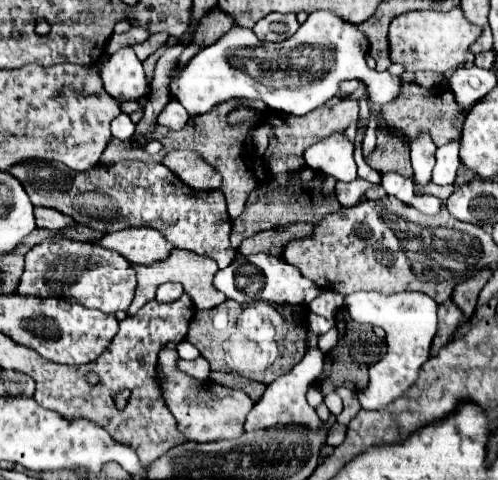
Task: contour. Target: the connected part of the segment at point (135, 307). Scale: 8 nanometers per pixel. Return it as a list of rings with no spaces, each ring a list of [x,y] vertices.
[[[174,248],[172,254],[170,254],[164,262],[156,262],[156,264],[152,264],[152,266],[138,266],[138,264],[136,264],[134,270],[136,270],[136,276],[138,276],[138,288],[136,288],[134,300],[132,300],[130,308],[128,308],[128,314],[130,314],[130,316],[136,314],[146,302],[154,300],[156,288],[158,288],[160,284],[164,284],[164,282],[170,282],[170,280],[180,282],[180,284],[184,286],[184,292],[188,292],[188,294],[192,296],[194,306],[200,308],[200,310],[216,308],[216,306],[220,306],[222,302],[226,302],[226,296],[214,288],[214,274],[218,272],[218,266],[216,266],[216,262],[214,262],[212,258],[208,258],[208,256],[200,256],[200,254],[194,254],[194,252],[188,252],[188,250],[178,250],[178,248]]]

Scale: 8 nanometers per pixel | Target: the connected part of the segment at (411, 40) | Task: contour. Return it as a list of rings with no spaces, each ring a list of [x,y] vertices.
[[[452,8],[450,12],[406,12],[392,20],[390,24],[390,60],[406,66],[406,70],[436,70],[446,72],[450,68],[472,66],[474,54],[470,46],[482,34],[482,28],[470,24],[464,18],[462,8]]]

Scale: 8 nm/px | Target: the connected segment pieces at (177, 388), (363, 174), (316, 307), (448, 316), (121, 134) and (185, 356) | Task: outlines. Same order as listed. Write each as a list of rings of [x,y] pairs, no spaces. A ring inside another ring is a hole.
[[[162,348],[158,354],[158,372],[164,374],[160,382],[162,398],[168,410],[178,422],[178,430],[194,442],[214,442],[216,438],[238,438],[244,434],[244,420],[252,410],[254,402],[242,392],[232,390],[214,382],[194,380],[184,372],[178,372],[178,354],[176,350]]]
[[[367,127],[362,130],[357,131],[355,142],[354,142],[354,160],[357,164],[358,177],[371,182],[371,183],[380,183],[381,175],[365,162],[362,154],[362,142],[366,133]]]
[[[325,290],[310,303],[309,308],[312,313],[321,315],[328,320],[333,320],[335,316],[332,316],[332,314],[341,309],[343,303],[343,295]]]
[[[452,300],[438,306],[438,332],[432,340],[432,356],[436,356],[438,350],[452,338],[452,332],[462,322],[462,318],[462,310]]]
[[[120,114],[116,120],[111,123],[111,133],[114,138],[128,140],[134,134],[134,124],[128,114]]]
[[[182,340],[180,344],[178,344],[178,354],[180,354],[180,358],[182,360],[194,360],[194,358],[198,358],[200,356],[200,352],[198,352],[198,348],[196,346],[192,346],[190,342],[186,342],[186,340]]]

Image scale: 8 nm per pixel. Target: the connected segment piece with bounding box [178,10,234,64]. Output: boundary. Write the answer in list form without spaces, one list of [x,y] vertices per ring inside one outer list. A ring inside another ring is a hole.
[[[212,10],[210,14],[206,14],[206,16],[202,18],[202,22],[200,22],[200,26],[198,26],[192,42],[186,46],[184,54],[180,56],[178,64],[180,64],[180,62],[186,64],[186,60],[190,60],[190,56],[194,56],[194,54],[198,54],[202,48],[214,44],[214,42],[218,40],[218,36],[224,36],[224,34],[232,28],[232,24],[234,24],[234,22],[230,20],[230,16],[226,16],[226,14],[220,12],[220,10]]]

